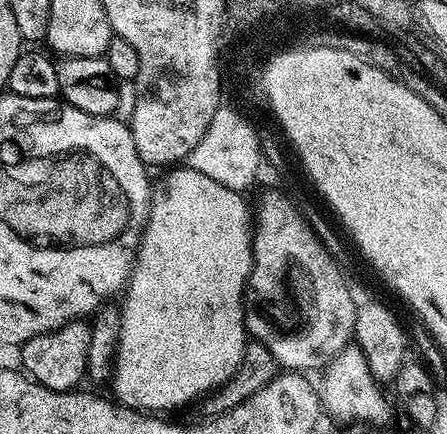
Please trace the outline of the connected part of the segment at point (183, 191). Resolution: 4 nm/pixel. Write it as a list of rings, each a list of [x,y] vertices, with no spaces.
[[[183,168],[168,169],[164,173],[168,174],[154,183],[147,222],[119,310],[119,337],[114,345],[109,385],[122,405],[140,412],[175,410],[198,394],[216,390],[234,375],[249,341],[243,310],[247,277],[251,274],[253,230],[249,225],[249,206],[247,210],[240,191],[225,188],[196,170],[179,169]]]

